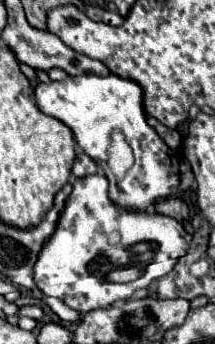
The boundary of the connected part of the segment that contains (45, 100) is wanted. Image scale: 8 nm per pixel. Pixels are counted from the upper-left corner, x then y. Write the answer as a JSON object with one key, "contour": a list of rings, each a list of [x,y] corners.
{"contour":[[[84,74],[68,76],[62,82],[38,84],[34,94],[38,108],[44,114],[62,120],[74,132],[76,142],[92,160],[104,162],[104,156],[108,156],[108,148],[112,144],[114,130],[126,136],[126,142],[134,152],[134,164],[124,174],[124,178],[118,180],[116,204],[120,208],[144,210],[148,204],[154,204],[156,200],[164,200],[176,194],[180,184],[180,154],[170,150],[166,142],[158,136],[158,132],[146,122],[142,106],[144,92],[138,82],[120,78],[116,74],[108,76]]]}

